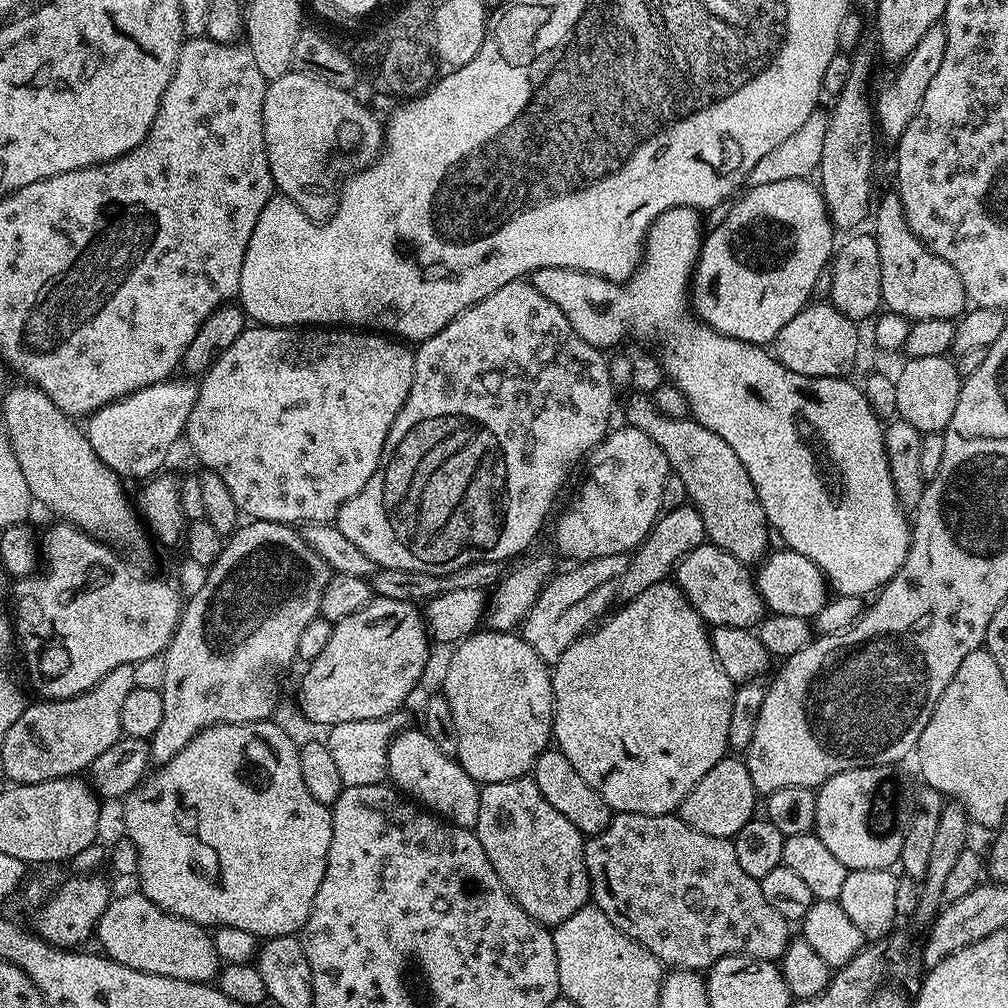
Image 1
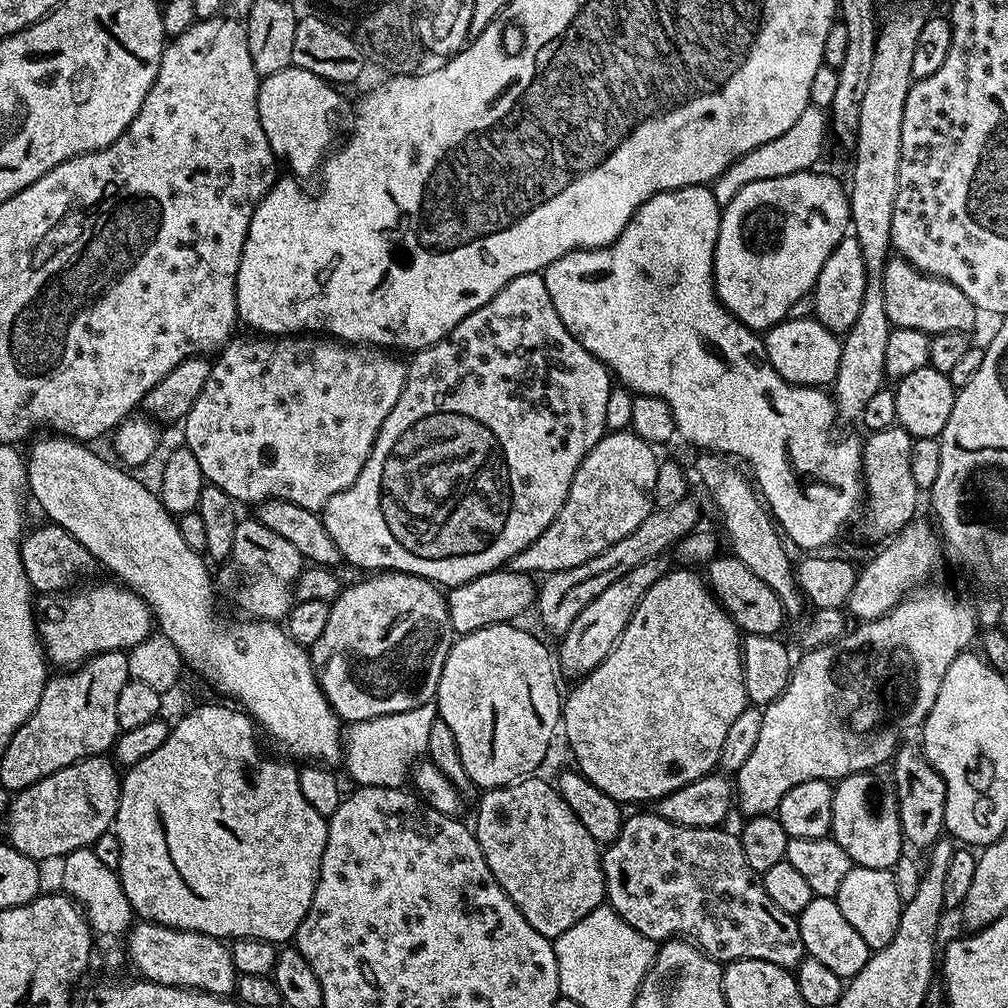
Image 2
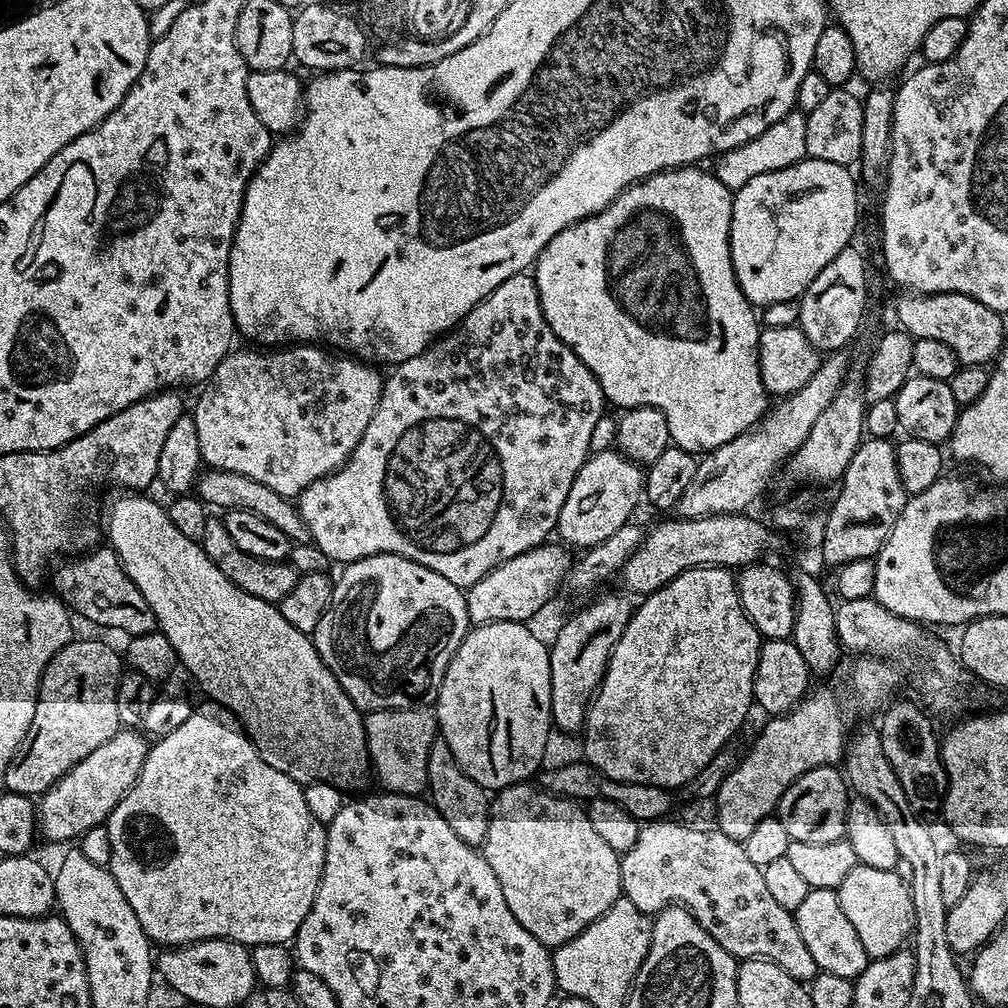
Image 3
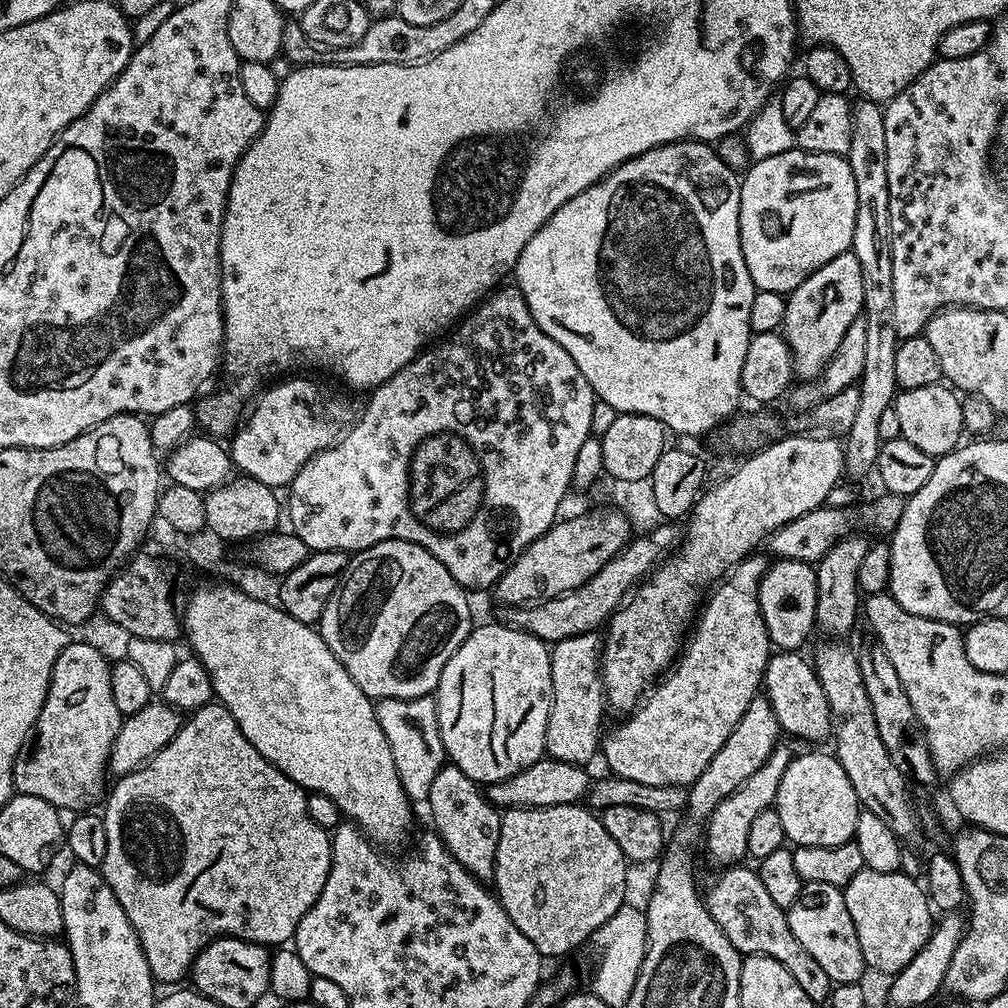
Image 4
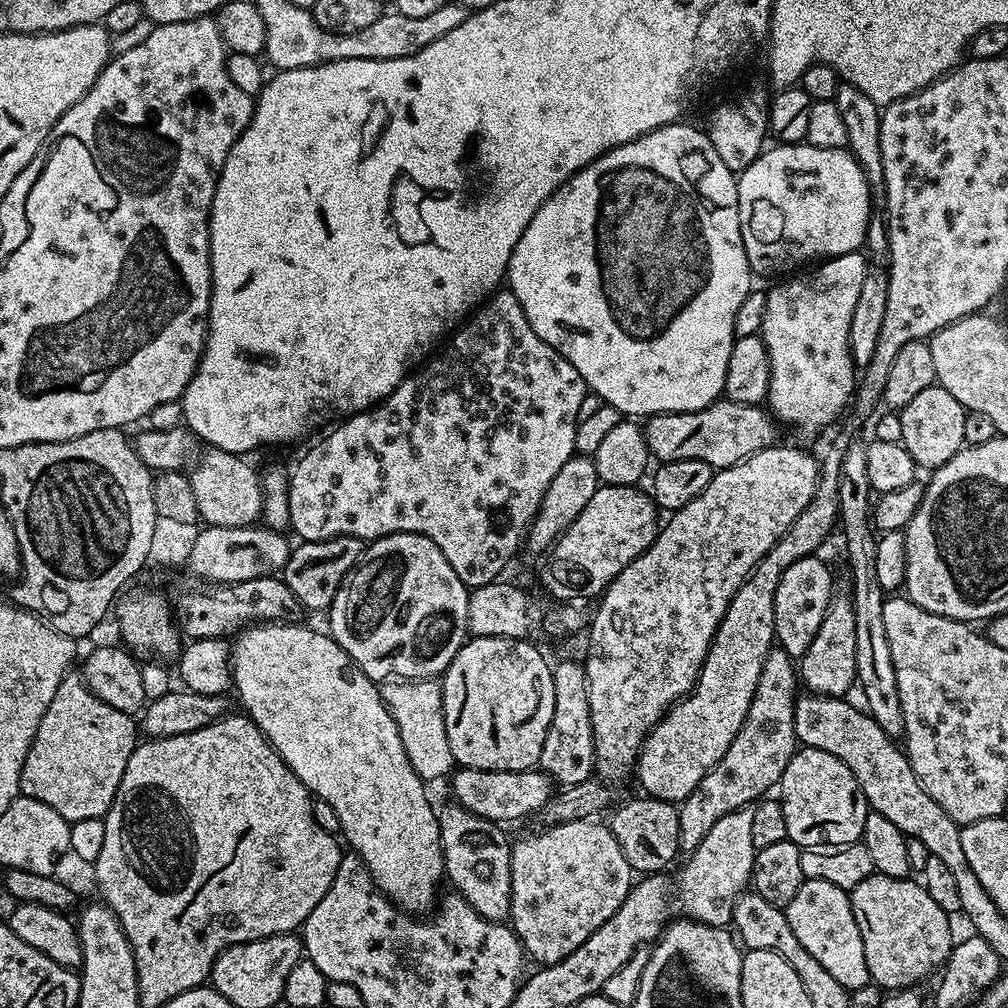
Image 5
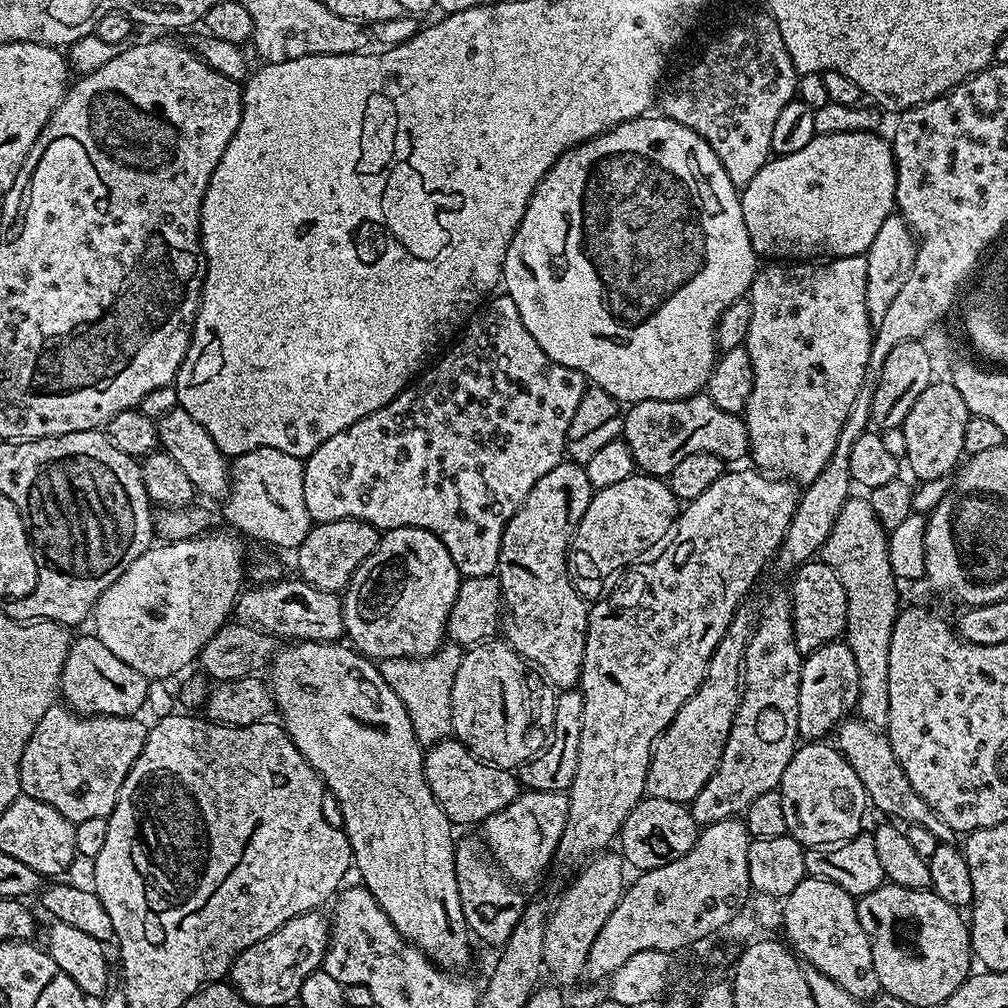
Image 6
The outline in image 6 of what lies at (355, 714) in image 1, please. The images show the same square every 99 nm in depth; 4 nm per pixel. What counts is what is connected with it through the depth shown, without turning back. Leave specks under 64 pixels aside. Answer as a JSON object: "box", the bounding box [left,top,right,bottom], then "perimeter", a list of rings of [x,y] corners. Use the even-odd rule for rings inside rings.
{"box":[342,528,461,662],"perimeter":[[[389,528],[380,537],[380,545],[354,570],[348,587],[342,593],[344,602],[344,631],[351,647],[373,662],[390,658],[432,656],[445,643],[448,615],[461,582],[454,558],[430,530],[421,528]]]}

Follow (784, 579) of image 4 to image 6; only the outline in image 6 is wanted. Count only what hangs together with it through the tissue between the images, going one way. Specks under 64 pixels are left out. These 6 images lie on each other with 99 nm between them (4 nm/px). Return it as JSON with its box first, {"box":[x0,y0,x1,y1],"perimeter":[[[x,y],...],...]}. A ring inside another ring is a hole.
{"box":[790,558,848,654],"perimeter":[[[813,558],[807,564],[801,564],[791,573],[792,588],[790,595],[792,598],[792,625],[794,626],[794,638],[798,650],[802,654],[807,654],[818,650],[824,644],[831,644],[839,641],[845,635],[848,626],[848,603],[846,602],[846,590],[838,578],[838,574],[830,566],[826,566],[824,561]]]}

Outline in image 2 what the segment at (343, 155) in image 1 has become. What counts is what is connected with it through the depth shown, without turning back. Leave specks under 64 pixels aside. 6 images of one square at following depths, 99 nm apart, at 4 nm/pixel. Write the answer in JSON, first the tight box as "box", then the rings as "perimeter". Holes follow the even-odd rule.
{"box":[258,66,344,178],"perimeter":[[[289,66],[278,70],[278,74],[270,74],[269,76],[263,77],[260,81],[260,89],[258,90],[258,118],[262,122],[262,130],[266,130],[266,142],[270,142],[270,150],[276,155],[277,161],[284,164],[289,173],[296,178],[305,178],[304,176],[312,176],[321,171],[322,165],[326,157],[333,151],[334,145],[337,143],[336,131],[340,128],[340,111],[344,108],[344,100],[339,96],[337,89],[333,85],[329,84],[328,81],[318,78],[318,74],[310,74],[310,70],[302,70],[295,66]]]}

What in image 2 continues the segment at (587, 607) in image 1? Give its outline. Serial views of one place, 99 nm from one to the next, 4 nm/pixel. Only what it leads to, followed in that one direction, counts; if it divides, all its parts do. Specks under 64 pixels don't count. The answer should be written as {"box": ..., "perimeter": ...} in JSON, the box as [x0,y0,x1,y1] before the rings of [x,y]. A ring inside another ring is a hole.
{"box":[534,498,700,638],"perimeter":[[[689,498],[678,502],[678,506],[656,508],[648,515],[646,522],[634,530],[634,534],[626,534],[622,542],[614,542],[614,546],[598,554],[598,558],[590,558],[590,562],[582,562],[582,566],[574,566],[574,570],[545,575],[544,585],[539,585],[534,601],[535,611],[540,611],[540,620],[545,630],[553,632],[556,638],[563,638],[566,630],[570,630],[574,618],[578,618],[578,614],[582,614],[582,610],[586,610],[586,606],[590,606],[590,602],[594,602],[594,598],[598,598],[598,594],[610,586],[610,582],[618,582],[618,578],[634,570],[638,562],[657,559],[670,544],[675,545],[683,540],[699,525],[696,523],[700,520],[700,512],[694,500]]]}

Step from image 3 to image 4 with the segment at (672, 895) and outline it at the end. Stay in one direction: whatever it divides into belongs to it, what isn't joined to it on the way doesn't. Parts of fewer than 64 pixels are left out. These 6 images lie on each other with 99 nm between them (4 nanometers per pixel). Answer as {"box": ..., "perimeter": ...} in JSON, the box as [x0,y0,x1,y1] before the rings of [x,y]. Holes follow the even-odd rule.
{"box":[706,867,833,1005],"perimeter":[[[729,867],[725,871],[728,873],[706,892],[708,913],[714,918],[714,922],[718,922],[718,930],[722,930],[726,938],[730,938],[741,957],[769,956],[782,962],[782,966],[790,970],[794,982],[798,982],[798,986],[806,990],[806,998],[810,998],[813,1005],[823,1005],[833,990],[833,980],[828,977],[826,970],[822,970],[822,966],[818,966],[818,962],[814,962],[814,958],[810,958],[802,942],[794,938],[787,911],[780,908],[778,902],[773,902],[770,893],[762,887],[759,871],[755,867],[744,867]]]}

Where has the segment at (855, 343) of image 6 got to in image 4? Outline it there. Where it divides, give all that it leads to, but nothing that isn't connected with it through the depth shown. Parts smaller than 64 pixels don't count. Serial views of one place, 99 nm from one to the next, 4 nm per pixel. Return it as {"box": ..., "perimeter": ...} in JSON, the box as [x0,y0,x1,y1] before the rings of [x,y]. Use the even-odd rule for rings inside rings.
{"box":[782,250,864,382],"perimeter":[[[851,250],[838,254],[838,258],[834,258],[826,266],[809,274],[806,282],[802,282],[802,286],[787,293],[786,299],[788,305],[786,306],[786,318],[782,325],[782,335],[792,351],[792,367],[795,375],[801,381],[811,382],[823,372],[834,350],[838,350],[838,342],[842,342],[846,330],[850,330],[850,322],[854,322],[854,318],[861,316],[864,311],[862,269],[858,266],[858,258],[854,258]]]}

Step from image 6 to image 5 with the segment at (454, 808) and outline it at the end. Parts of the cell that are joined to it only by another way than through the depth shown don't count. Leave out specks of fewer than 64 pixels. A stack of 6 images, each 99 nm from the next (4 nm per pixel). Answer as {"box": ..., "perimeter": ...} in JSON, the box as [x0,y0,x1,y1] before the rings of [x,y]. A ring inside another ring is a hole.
{"box":[451,767,554,822],"perimeter":[[[457,767],[451,773],[452,796],[455,803],[487,820],[505,822],[520,820],[531,812],[545,807],[554,795],[554,781],[546,773],[527,768],[521,772],[502,770],[478,770],[477,768]]]}

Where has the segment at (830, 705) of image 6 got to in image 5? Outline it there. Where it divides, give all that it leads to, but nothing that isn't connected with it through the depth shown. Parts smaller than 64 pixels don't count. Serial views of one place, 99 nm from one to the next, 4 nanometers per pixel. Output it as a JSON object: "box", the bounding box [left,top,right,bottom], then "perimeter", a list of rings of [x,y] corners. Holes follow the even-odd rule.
{"box":[798,594,856,697],"perimeter":[[[834,594],[830,598],[830,606],[826,606],[826,616],[822,618],[822,626],[818,626],[818,634],[814,634],[814,642],[810,642],[810,650],[798,660],[798,676],[809,693],[818,696],[847,697],[856,684],[856,639],[854,638],[854,606],[851,595]]]}

